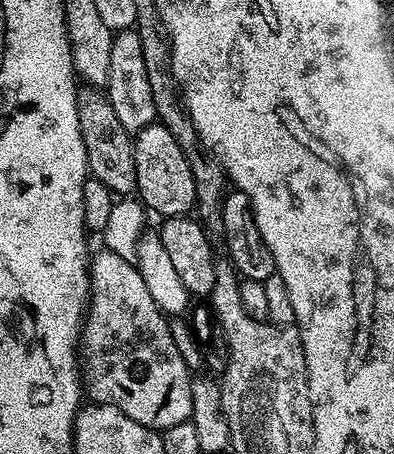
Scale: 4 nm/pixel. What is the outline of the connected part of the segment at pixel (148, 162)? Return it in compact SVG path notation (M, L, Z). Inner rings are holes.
M153 123L135 134L132 150L136 172L136 193L145 210L153 214L160 213L161 218L191 214L196 209L196 184L194 175L190 171L190 163L182 147L178 147L178 139L174 139L174 135L170 135L170 131L166 131L164 125Z

